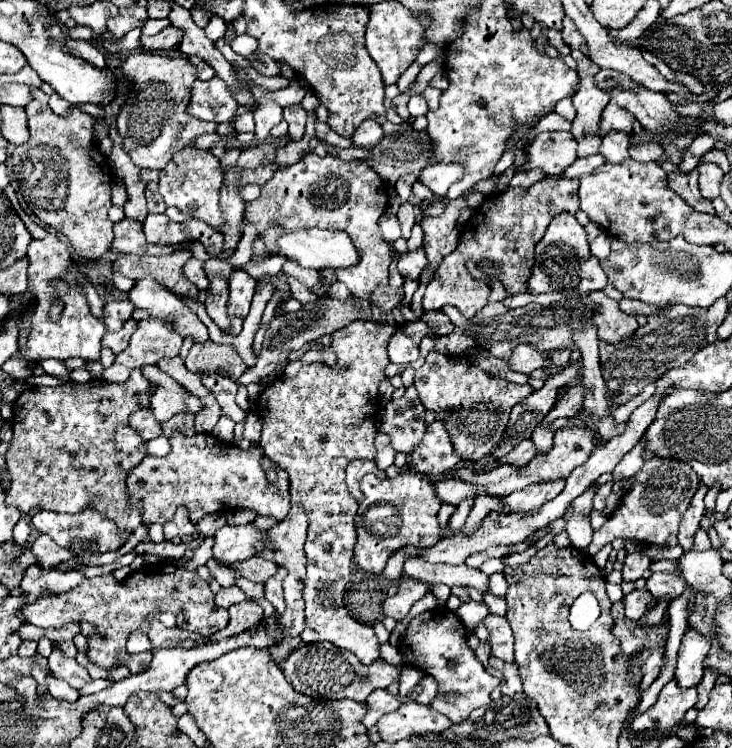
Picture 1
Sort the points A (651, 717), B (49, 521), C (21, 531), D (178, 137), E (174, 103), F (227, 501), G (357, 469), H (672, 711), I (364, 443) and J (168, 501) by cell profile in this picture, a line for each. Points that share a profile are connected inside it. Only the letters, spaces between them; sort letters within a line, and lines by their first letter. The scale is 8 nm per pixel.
A H
B
C
D E
F J
G
I

